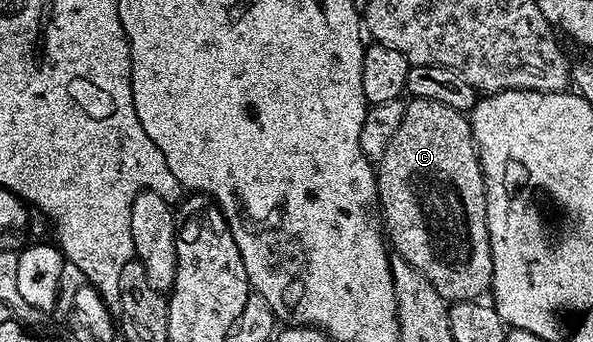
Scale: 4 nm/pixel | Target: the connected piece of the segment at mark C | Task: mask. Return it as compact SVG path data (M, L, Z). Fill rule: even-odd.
M410 98L396 136L388 140L388 148L376 164L376 173L380 217L393 253L408 260L447 303L481 299L482 293L490 290L492 256L486 223L486 181L469 117L456 108L436 104L436 100Z

